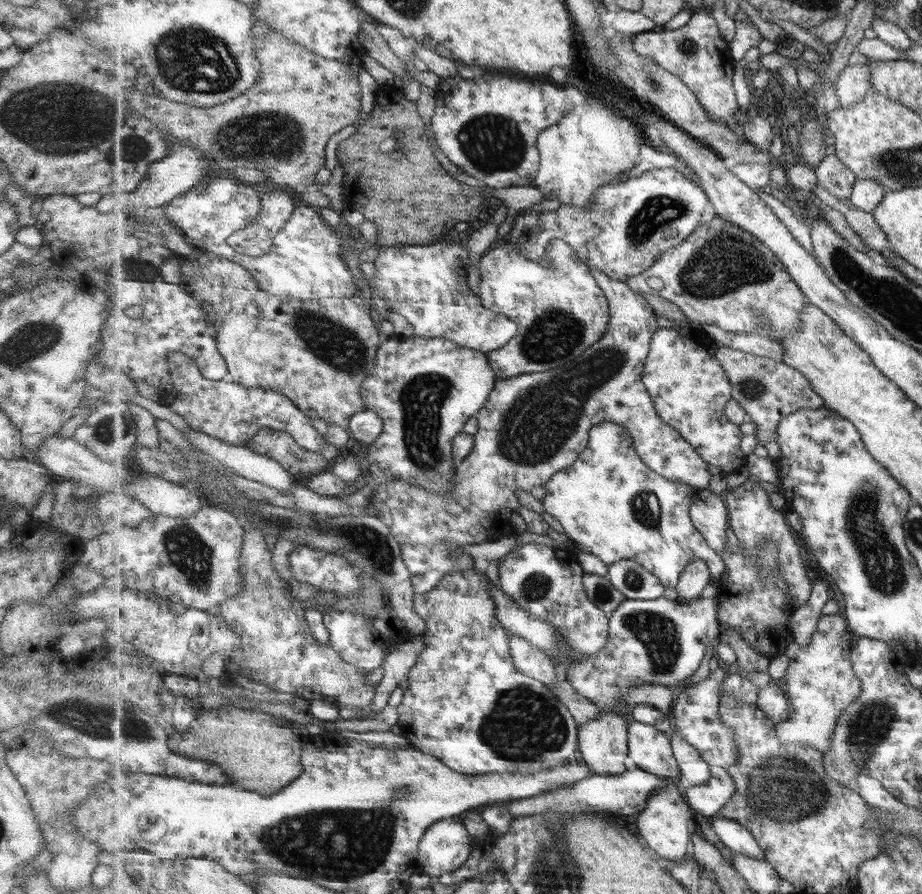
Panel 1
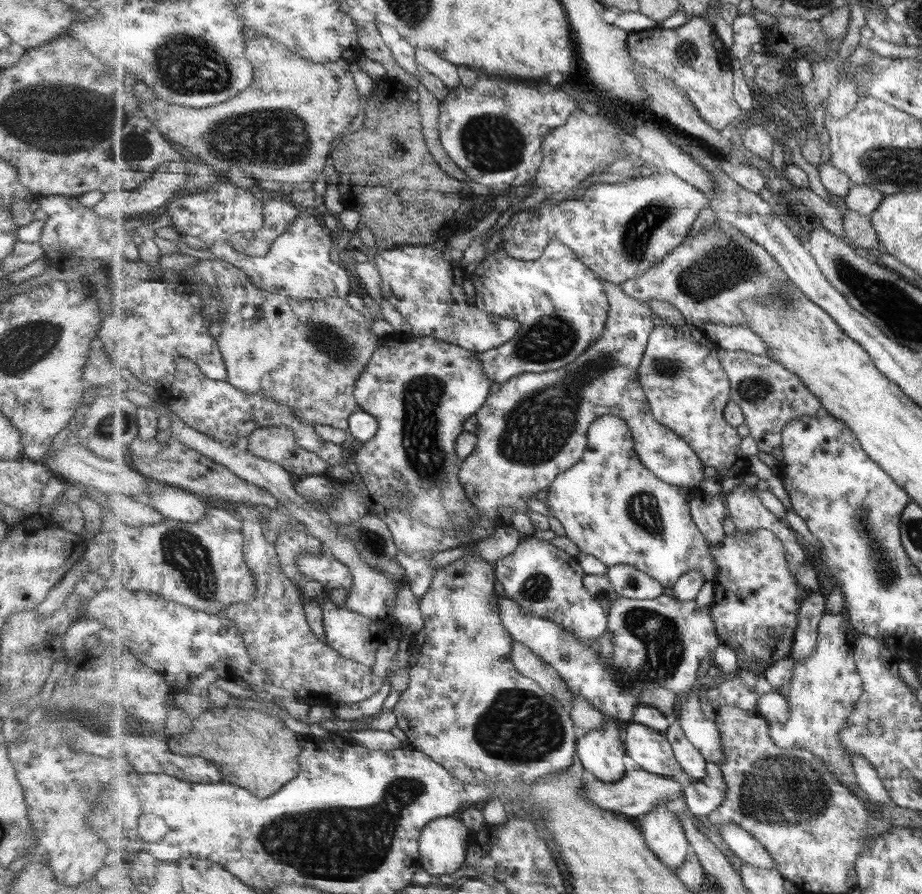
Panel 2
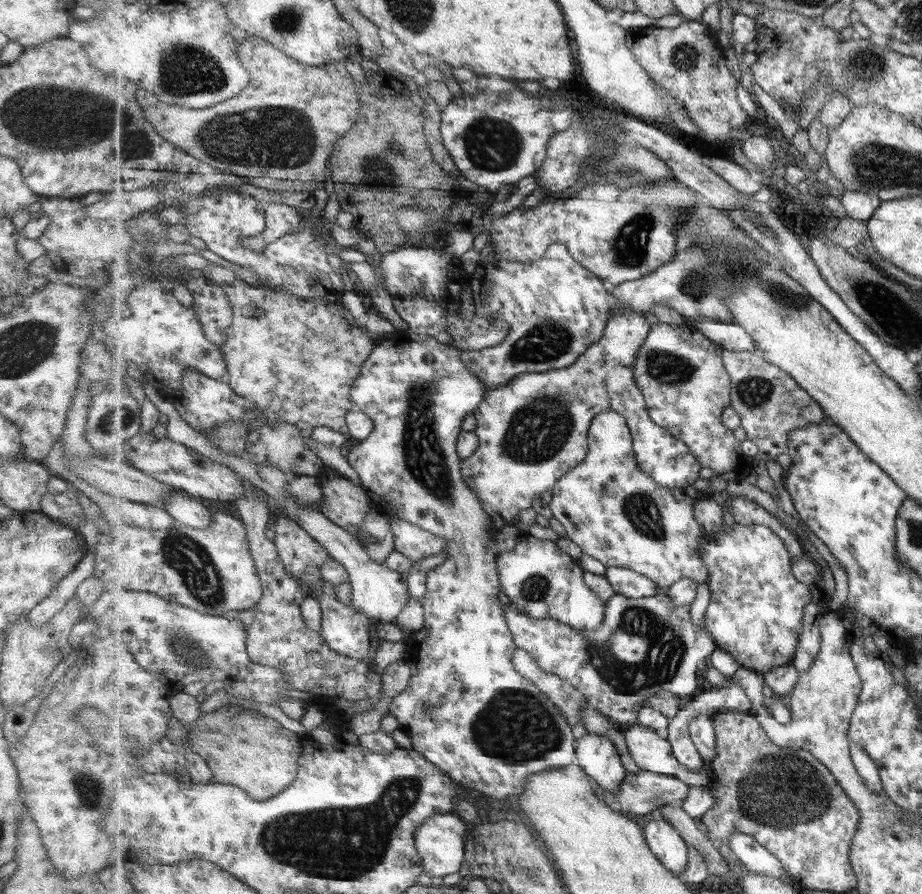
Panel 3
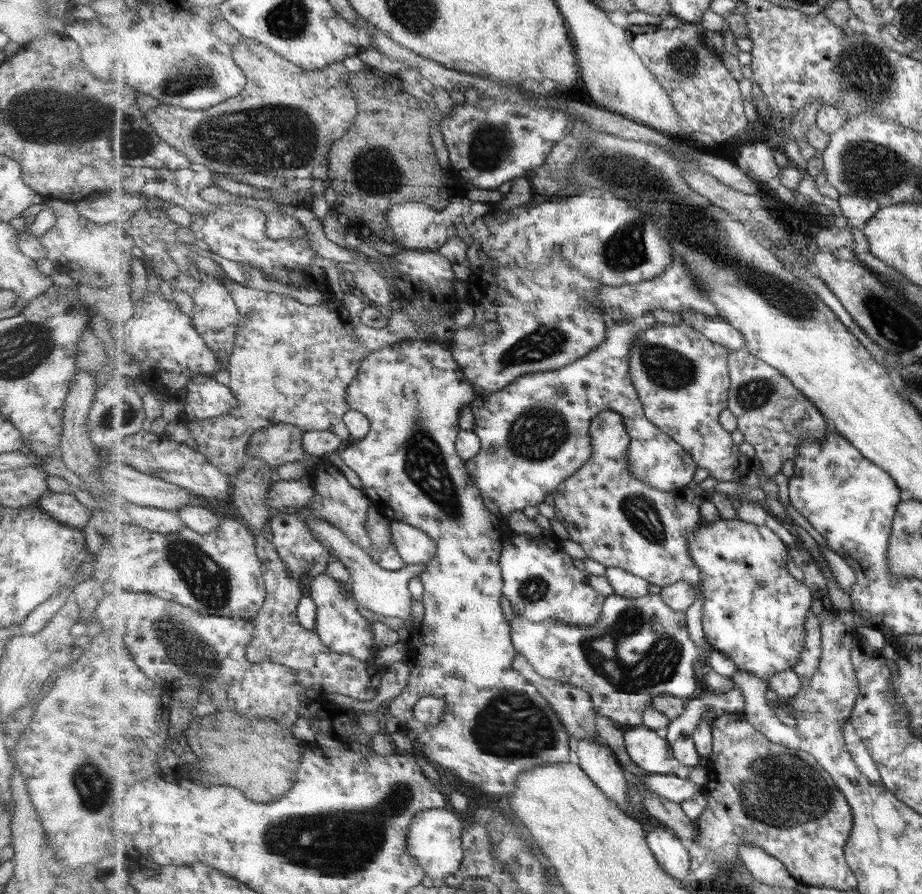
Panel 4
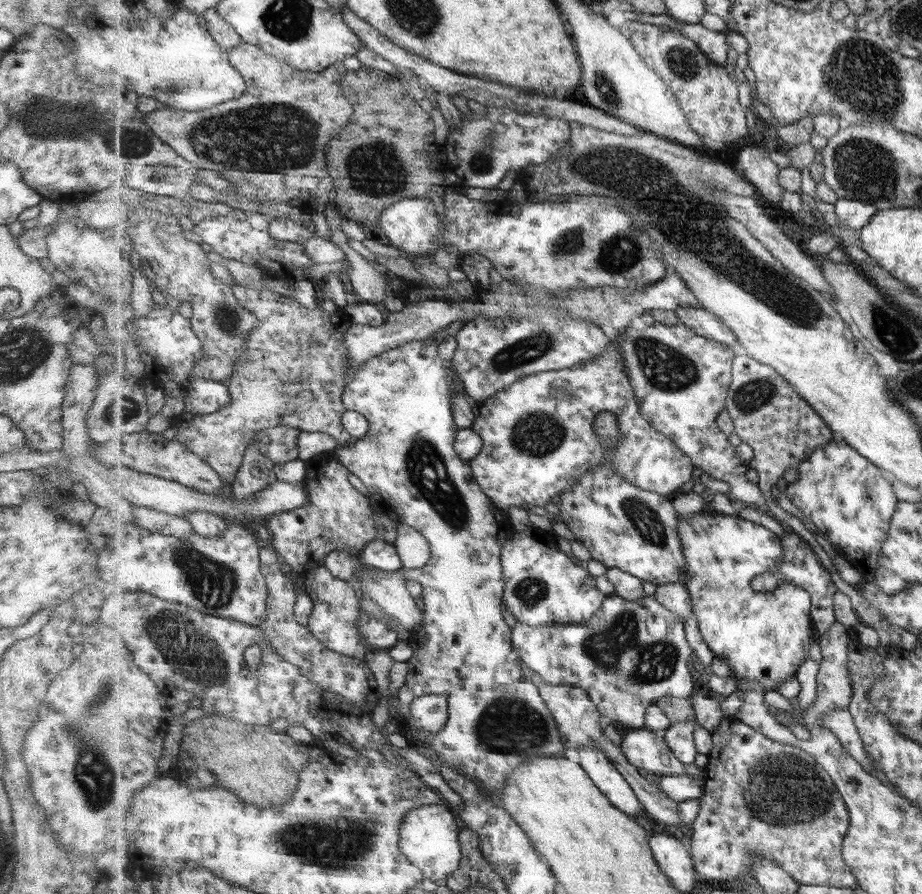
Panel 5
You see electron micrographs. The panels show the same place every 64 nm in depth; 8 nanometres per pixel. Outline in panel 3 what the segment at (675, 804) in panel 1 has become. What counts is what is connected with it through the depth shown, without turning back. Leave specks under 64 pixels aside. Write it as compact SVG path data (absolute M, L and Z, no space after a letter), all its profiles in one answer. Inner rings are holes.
M659 813L653 814L643 830L647 844L658 859L677 877L681 877L689 862L689 844L686 840Z

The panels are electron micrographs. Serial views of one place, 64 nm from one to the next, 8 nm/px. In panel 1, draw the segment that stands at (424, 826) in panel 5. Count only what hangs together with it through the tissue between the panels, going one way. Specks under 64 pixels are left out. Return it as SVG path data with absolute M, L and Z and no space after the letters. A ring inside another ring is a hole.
M447 819L431 824L420 842L421 870L438 878L455 872L471 856L474 843L475 838L461 822Z

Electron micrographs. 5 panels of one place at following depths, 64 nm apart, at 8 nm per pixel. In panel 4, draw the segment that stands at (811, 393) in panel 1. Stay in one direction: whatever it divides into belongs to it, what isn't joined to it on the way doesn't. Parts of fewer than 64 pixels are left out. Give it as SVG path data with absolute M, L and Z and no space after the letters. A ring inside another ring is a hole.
M747 348L730 351L730 375L732 387L730 388L728 408L737 416L738 430L744 434L745 441L756 448L756 457L760 460L763 474L770 478L782 472L784 462L795 460L798 448L804 440L818 440L824 438L831 423L819 408L807 399L805 395L789 380L778 368L763 362L758 356L751 354Z

